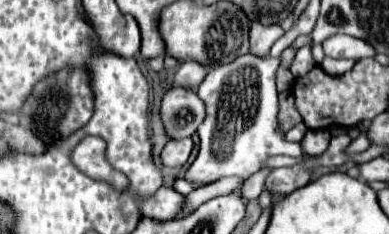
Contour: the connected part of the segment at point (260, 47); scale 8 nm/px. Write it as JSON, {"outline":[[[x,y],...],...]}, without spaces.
{"outline":[[[253,22],[249,28],[249,52],[255,56],[267,56],[271,46],[283,36],[283,30],[279,24],[263,26]]]}

